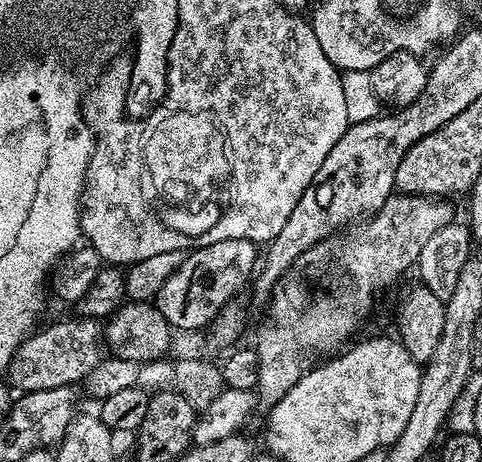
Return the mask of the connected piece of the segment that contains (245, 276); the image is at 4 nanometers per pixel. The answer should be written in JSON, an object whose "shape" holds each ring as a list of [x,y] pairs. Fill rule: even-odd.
{"shape":[[[225,239],[221,243],[202,245],[200,249],[190,250],[179,270],[169,275],[169,279],[165,279],[153,302],[161,311],[161,315],[165,315],[172,330],[206,330],[215,318],[232,304],[231,297],[237,296],[246,285],[248,288],[261,257],[260,250],[258,253],[255,249],[258,249],[256,242]]]}

